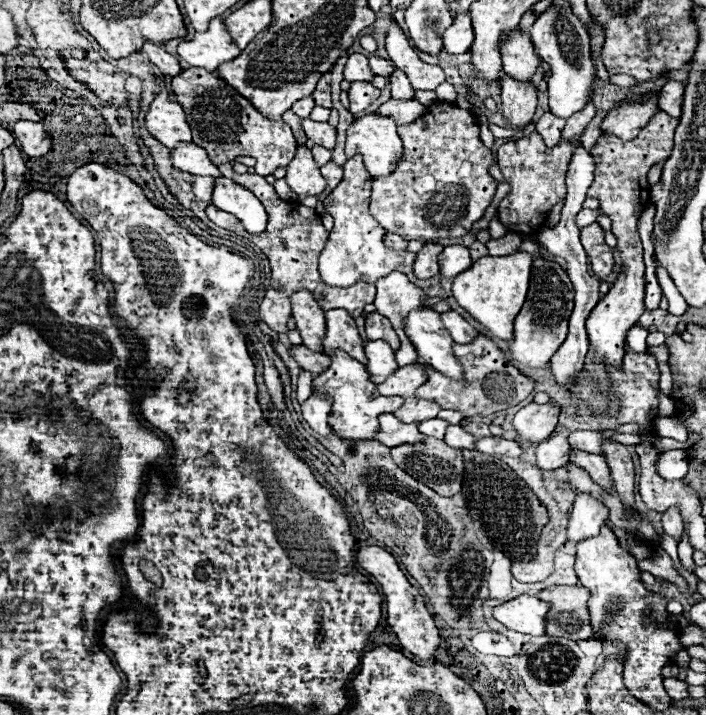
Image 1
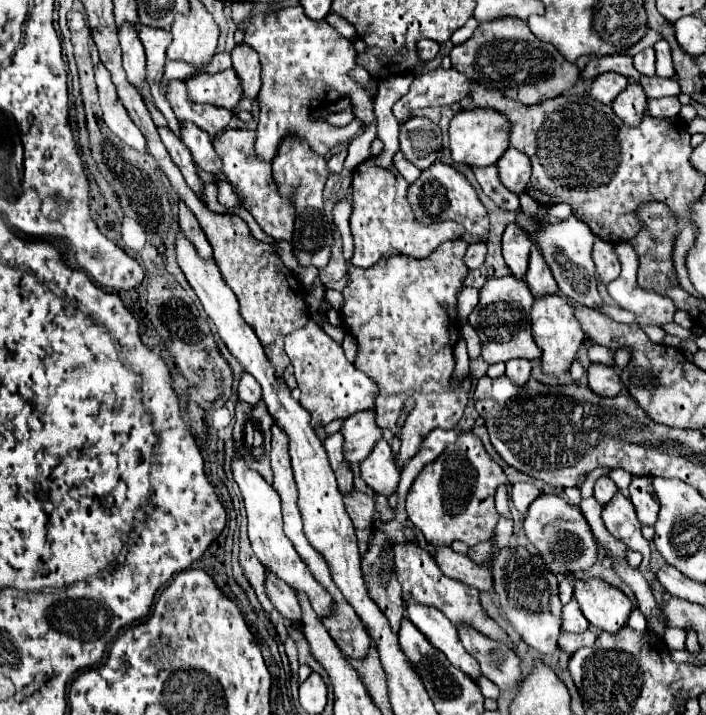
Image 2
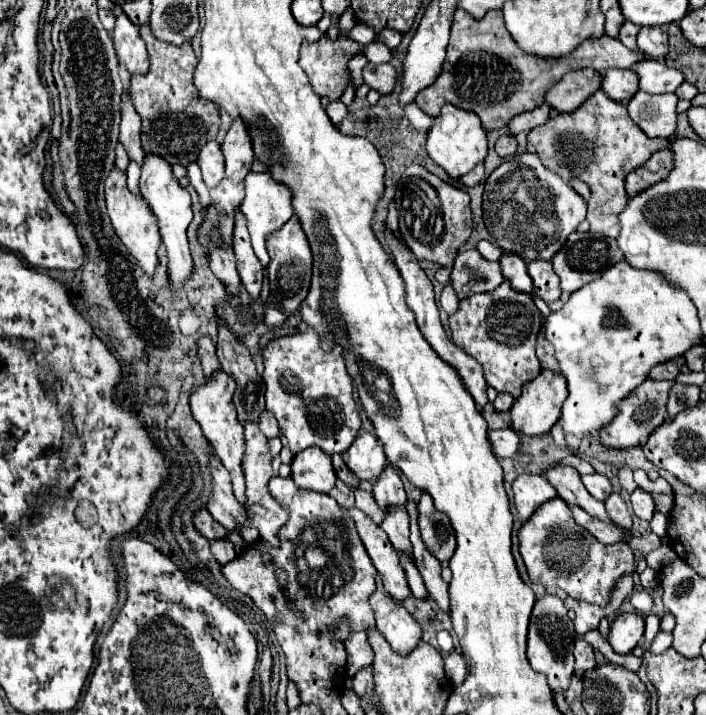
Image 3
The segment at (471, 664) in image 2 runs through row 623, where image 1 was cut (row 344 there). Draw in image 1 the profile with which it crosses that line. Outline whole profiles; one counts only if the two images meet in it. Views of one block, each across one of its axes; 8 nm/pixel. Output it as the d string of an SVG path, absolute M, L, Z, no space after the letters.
M424 308L404 318L404 332L418 352L418 360L430 364L452 380L462 380L462 366L452 354L452 338L442 328L440 314Z

